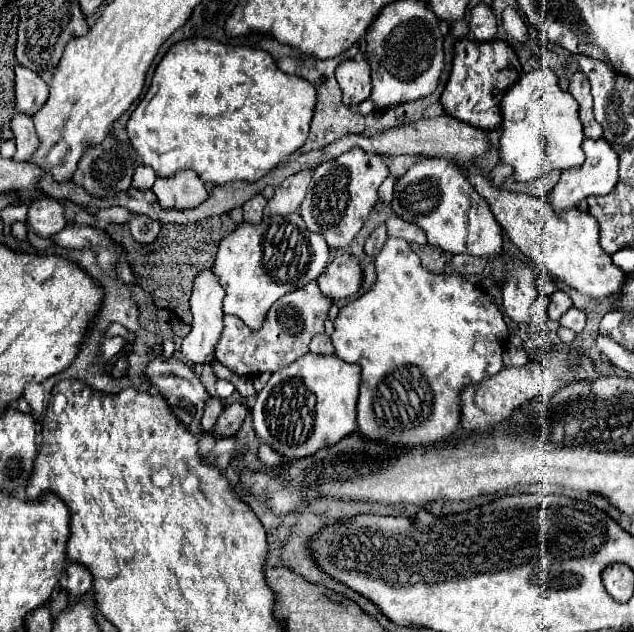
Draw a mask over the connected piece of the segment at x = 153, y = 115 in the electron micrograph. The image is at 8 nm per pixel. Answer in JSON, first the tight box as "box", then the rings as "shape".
{"box":[128,37,316,185],"shape":[[[190,37],[190,39],[182,39],[178,43],[174,43],[168,53],[162,57],[162,61],[158,63],[152,83],[146,91],[146,95],[140,99],[138,107],[134,109],[134,113],[130,115],[128,121],[128,135],[130,141],[136,149],[136,153],[142,157],[142,163],[156,169],[156,175],[160,177],[170,177],[182,169],[192,169],[198,173],[198,177],[204,183],[210,185],[228,185],[232,181],[258,181],[260,177],[264,177],[270,169],[274,169],[284,157],[288,157],[290,153],[294,153],[296,149],[300,149],[308,137],[308,129],[310,129],[310,121],[312,121],[312,113],[314,113],[314,105],[316,105],[316,87],[296,75],[288,75],[284,71],[278,69],[276,61],[272,59],[270,53],[266,53],[264,49],[254,49],[254,47],[232,47],[226,43],[220,43],[216,39],[204,39],[204,37]]]}

